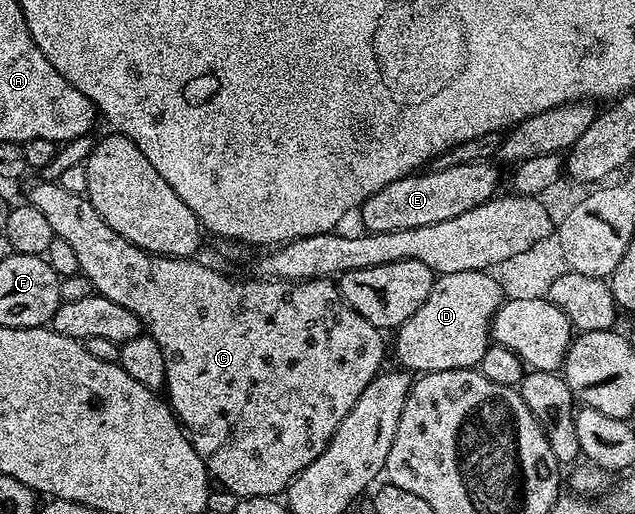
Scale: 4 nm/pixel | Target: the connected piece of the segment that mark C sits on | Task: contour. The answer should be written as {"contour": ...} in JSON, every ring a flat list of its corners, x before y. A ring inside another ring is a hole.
{"contour":[[41,180,30,190,27,203,35,206,35,210,46,216,54,236,63,238,63,242,75,250,79,258,80,273,86,276,93,284,93,291,98,296,111,298,111,302,119,302,119,306,131,310,135,318,142,322,144,331,155,342,159,342,159,350,163,350,163,362,167,362,167,378,165,379,164,391,169,392,167,403,173,409,178,420,181,421,186,433,191,437,193,448,199,454,206,469,214,481,217,480,229,492,234,492,234,497,246,496,272,496,280,497,288,489,289,483,295,479,311,462,315,462,325,448,329,447,337,428,343,420,351,414,355,402,359,402,359,396,363,390,382,371,381,363,385,360,385,340,382,329,377,328,367,318,360,316,343,297,340,287,332,279,328,280,275,280,272,278,252,278,253,280,232,280,205,264,196,264,193,258,179,256,157,256,154,252,145,252,139,246,127,242,123,234,115,234,107,222,91,206,88,196,71,194,63,190,59,182]]}

